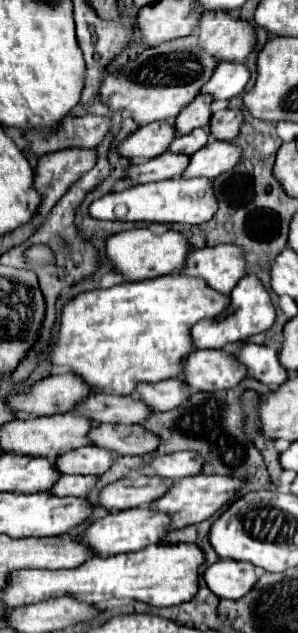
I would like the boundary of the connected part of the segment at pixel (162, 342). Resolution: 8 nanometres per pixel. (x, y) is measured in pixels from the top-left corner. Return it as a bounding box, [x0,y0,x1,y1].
[53,275,229,395]

